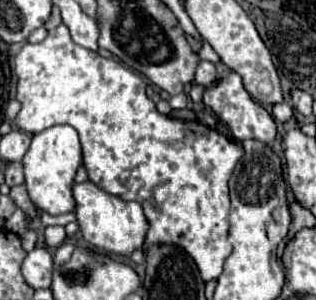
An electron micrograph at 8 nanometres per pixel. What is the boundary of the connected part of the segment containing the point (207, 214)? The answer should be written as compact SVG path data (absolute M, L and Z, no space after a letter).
M66 25L52 29L42 43L24 43L16 53L16 75L16 99L22 103L22 109L16 115L16 127L34 135L58 123L72 125L80 135L84 167L90 181L110 195L124 201L138 201L144 207L144 215L150 223L146 247L150 243L176 243L192 255L204 281L218 279L222 263L232 251L232 245L228 243L228 179L242 155L240 145L218 135L216 129L202 127L198 121L180 121L160 115L146 95L146 83L136 73L114 59L100 57L98 53L76 45L70 39Z

